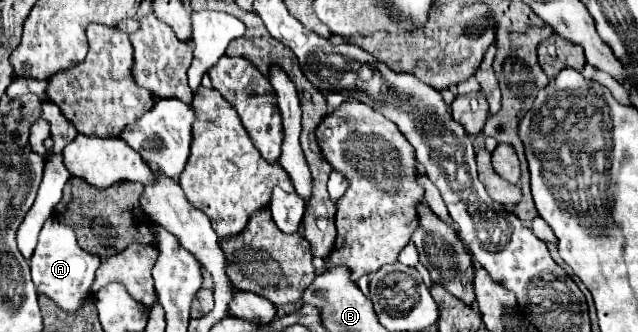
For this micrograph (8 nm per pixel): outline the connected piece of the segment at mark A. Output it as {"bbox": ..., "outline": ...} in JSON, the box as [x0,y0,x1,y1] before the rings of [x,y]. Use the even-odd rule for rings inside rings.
{"bbox":[30,216,100,312],"outline":[[[56,216],[48,218],[42,232],[38,246],[34,250],[34,256],[30,258],[30,270],[32,270],[32,282],[38,292],[52,298],[62,310],[74,312],[82,308],[82,302],[90,294],[90,286],[94,282],[94,274],[100,266],[100,256],[90,254],[82,250],[76,242],[76,234],[70,226],[62,224]]]}

